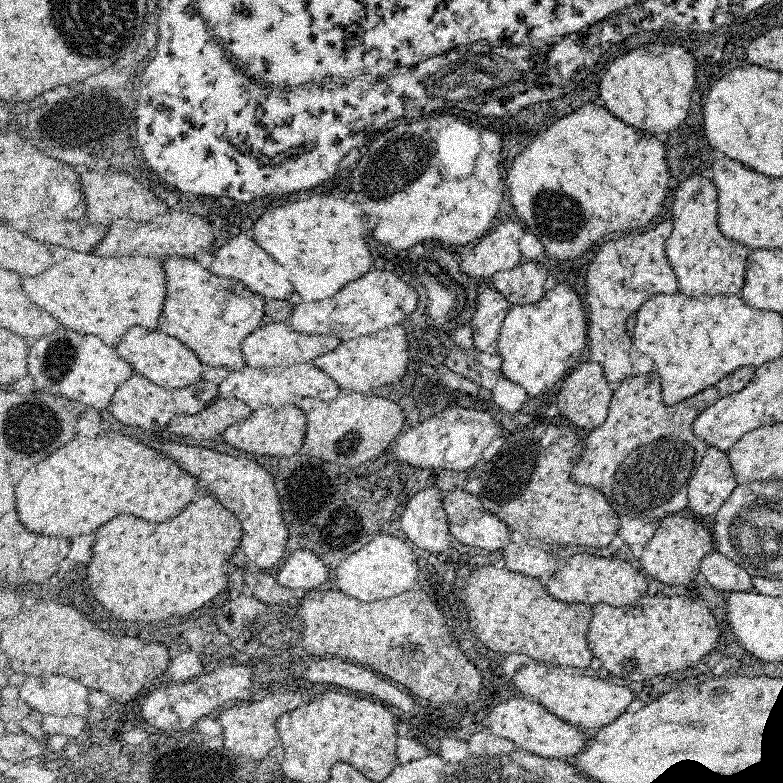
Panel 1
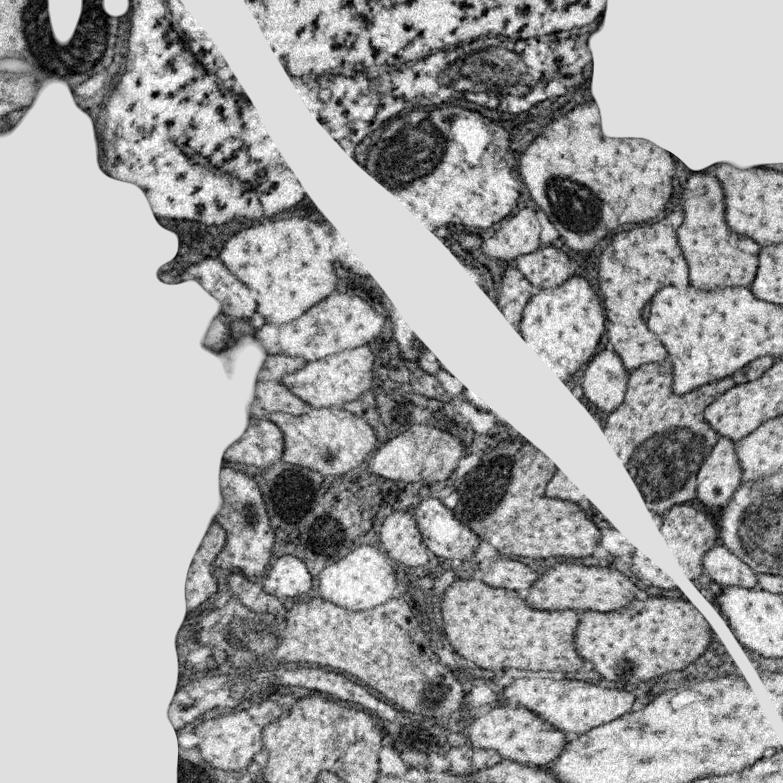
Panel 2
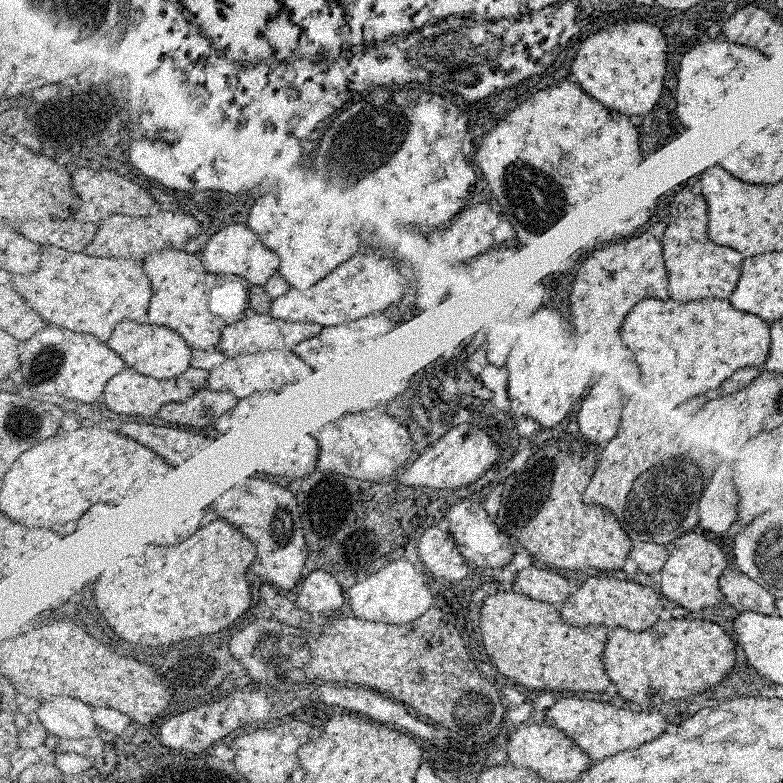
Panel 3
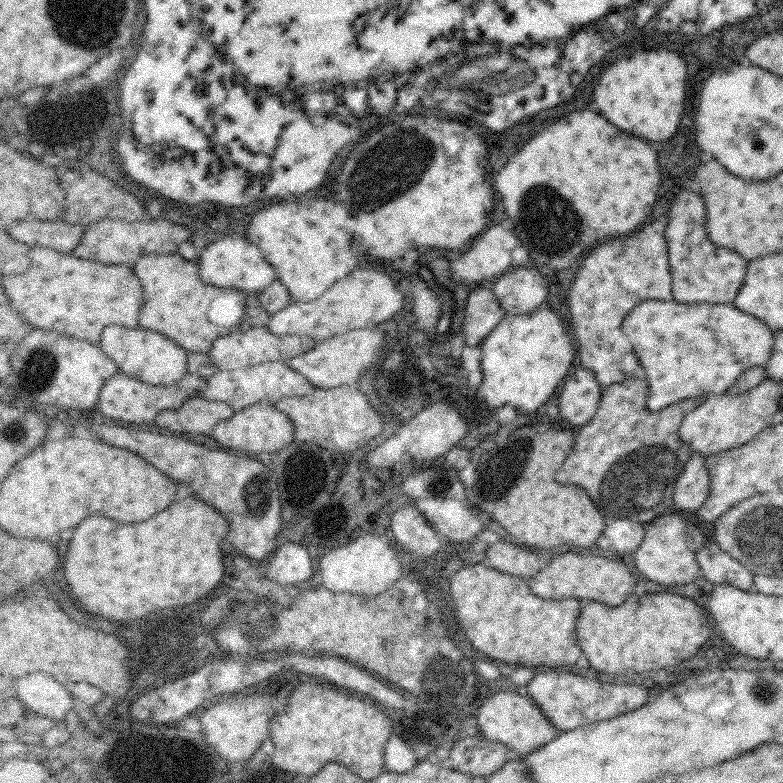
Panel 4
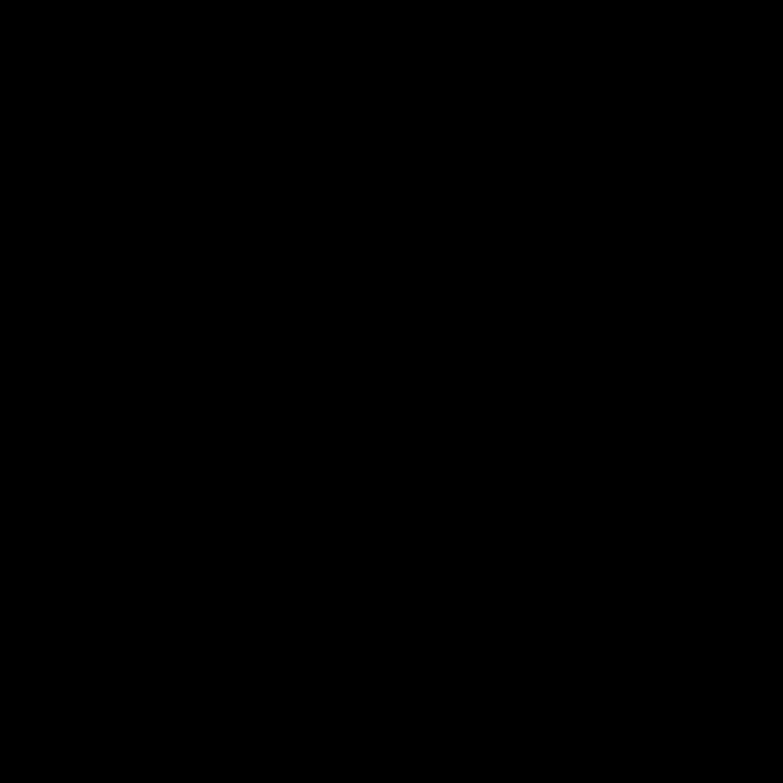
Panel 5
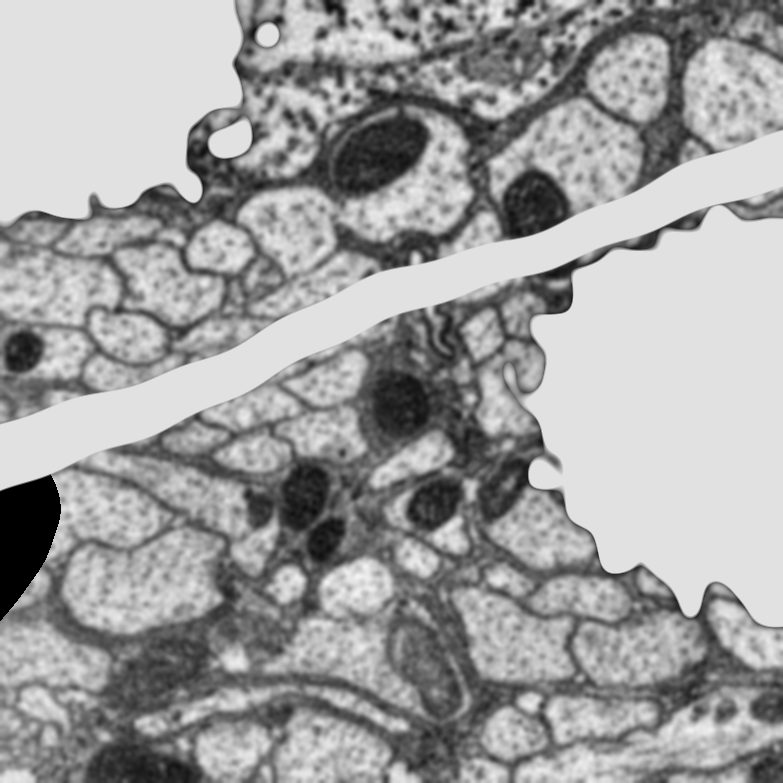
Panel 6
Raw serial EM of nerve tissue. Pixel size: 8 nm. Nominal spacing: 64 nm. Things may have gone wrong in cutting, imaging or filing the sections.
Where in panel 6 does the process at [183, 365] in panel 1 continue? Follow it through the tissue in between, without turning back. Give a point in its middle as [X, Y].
[132, 336]

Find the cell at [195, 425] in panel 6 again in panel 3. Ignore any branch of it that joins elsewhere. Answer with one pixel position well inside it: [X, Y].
[208, 406]

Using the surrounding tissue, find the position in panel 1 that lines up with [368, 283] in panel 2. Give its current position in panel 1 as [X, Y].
[399, 260]

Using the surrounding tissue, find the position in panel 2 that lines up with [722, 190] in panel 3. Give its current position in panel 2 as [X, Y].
[733, 178]

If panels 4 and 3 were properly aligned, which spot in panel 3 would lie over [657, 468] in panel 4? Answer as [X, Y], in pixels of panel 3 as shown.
[676, 486]

